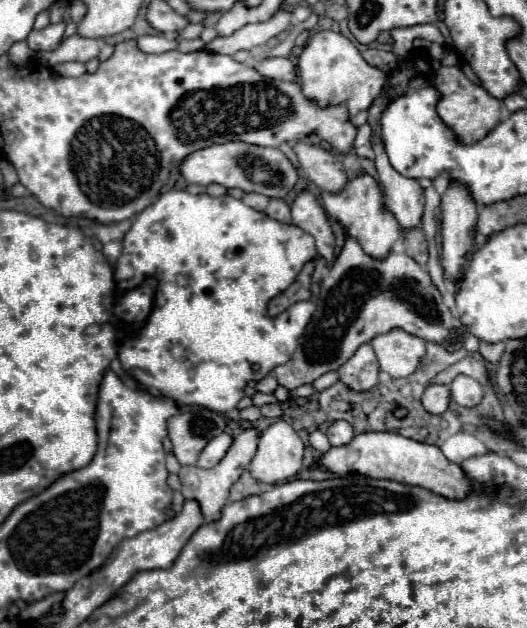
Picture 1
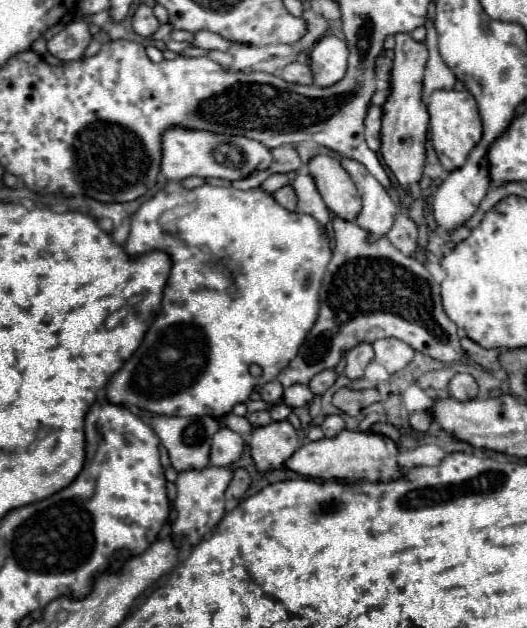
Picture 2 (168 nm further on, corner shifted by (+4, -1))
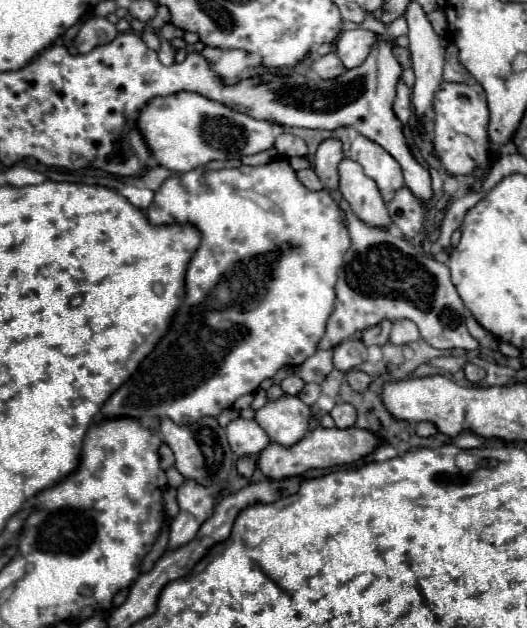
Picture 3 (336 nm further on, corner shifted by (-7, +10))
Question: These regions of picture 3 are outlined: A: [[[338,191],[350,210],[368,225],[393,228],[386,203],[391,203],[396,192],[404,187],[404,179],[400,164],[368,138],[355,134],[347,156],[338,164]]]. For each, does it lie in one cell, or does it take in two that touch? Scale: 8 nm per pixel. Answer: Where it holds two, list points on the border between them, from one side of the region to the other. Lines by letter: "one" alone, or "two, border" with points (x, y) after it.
A: two, border (346, 156), (354, 159), (376, 183), (380, 196), (385, 203)

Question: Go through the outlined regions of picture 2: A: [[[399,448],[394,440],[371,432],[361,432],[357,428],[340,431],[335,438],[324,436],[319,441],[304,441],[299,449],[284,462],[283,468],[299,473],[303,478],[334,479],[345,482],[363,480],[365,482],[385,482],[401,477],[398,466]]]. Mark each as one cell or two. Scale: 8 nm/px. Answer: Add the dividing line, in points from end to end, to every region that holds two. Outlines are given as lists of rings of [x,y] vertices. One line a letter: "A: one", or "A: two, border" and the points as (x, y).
A: one

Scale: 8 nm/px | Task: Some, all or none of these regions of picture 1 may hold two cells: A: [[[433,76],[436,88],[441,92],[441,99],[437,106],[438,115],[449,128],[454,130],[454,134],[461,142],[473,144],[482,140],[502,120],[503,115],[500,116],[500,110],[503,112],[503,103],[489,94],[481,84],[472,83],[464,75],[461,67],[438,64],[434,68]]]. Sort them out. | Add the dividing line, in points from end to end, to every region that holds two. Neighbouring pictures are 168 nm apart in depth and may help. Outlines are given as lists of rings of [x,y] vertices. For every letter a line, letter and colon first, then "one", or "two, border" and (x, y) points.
A: one

